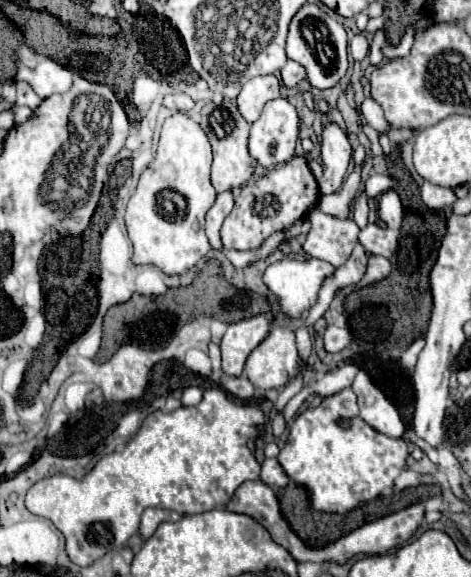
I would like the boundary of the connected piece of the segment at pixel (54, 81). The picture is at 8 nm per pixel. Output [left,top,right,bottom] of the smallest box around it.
[17,57,73,99]

